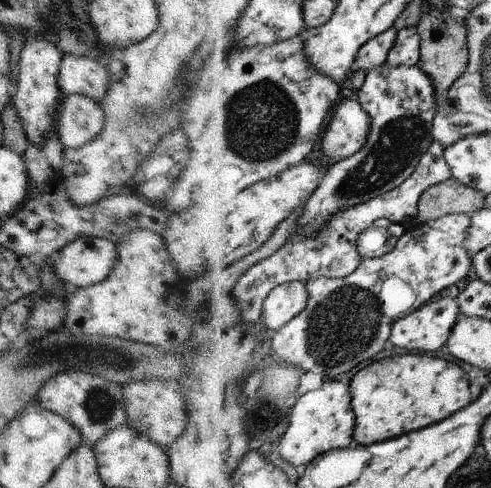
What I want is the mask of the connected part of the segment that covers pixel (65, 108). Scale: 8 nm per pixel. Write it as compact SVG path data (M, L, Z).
M70 95L62 100L56 130L66 149L79 149L92 142L104 128L104 110L98 101L84 95Z

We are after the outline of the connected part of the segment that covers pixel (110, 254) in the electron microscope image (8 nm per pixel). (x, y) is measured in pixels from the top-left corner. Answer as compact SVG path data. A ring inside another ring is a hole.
M80 237L60 250L60 258L50 261L56 278L69 289L102 282L118 262L116 245L108 239Z

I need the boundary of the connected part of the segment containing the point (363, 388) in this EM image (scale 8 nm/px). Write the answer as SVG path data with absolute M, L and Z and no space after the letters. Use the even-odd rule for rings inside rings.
M412 353L376 361L352 379L357 412L356 443L376 444L409 435L449 419L471 403L468 373L460 364L430 353Z

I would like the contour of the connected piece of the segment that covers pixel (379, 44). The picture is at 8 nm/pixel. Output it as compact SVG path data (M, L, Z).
M394 26L389 31L369 40L358 53L353 72L364 70L366 74L370 74L373 70L388 63L390 52L396 46L399 32L398 28Z

